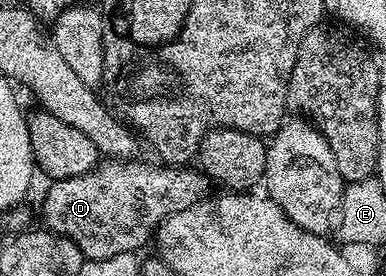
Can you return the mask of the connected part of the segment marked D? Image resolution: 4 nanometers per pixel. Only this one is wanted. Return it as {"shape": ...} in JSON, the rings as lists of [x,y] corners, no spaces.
{"shape":[[[109,158],[98,163],[92,172],[52,181],[41,204],[44,227],[70,239],[85,260],[136,253],[137,248],[154,239],[162,220],[206,199],[205,191],[211,184],[210,177],[196,167],[157,164],[144,164],[141,158]]]}

